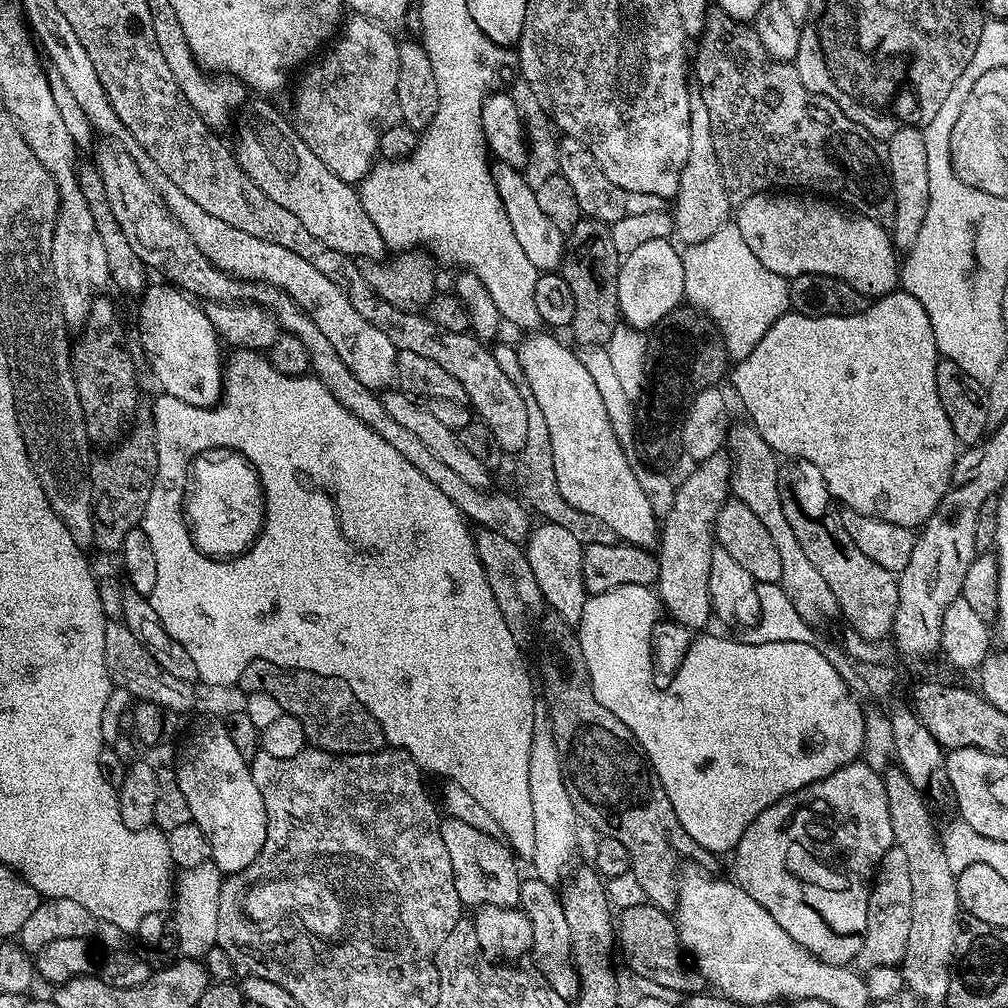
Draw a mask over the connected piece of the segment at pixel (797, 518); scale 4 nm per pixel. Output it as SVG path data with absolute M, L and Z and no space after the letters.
M788 466L781 467L778 474L778 494L782 498L786 522L790 522L790 530L794 530L802 550L806 550L806 558L810 558L818 574L826 578L826 586L830 586L834 594L839 615L844 615L848 619L847 627L862 638L887 641L892 635L894 614L898 610L897 577L890 570L882 570L878 562L866 558L866 554L862 554L862 550L858 550L858 546L850 542L850 534L846 534L835 515L811 516L800 505L800 496L788 481L791 476Z

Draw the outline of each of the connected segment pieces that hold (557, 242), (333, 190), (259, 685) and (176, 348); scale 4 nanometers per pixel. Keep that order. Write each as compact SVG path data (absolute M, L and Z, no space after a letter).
M496 162L491 165L492 181L498 192L498 198L506 212L506 218L510 222L510 230L514 230L514 238L518 238L518 246L526 253L526 258L534 262L537 273L555 272L564 261L566 251L566 234L542 214L541 208L538 207L538 198L536 189L523 175L521 169L511 168L505 164Z
M256 104L253 108L246 109L244 116L248 120L258 120L258 124L238 125L236 144L234 143L236 161L240 164L240 169L250 178L250 182L254 182L254 186L258 186L258 190L262 190L266 198L274 198L278 206L290 210L290 214L294 214L294 218L298 218L298 222L302 222L302 226L306 226L306 230L310 230L310 234L314 234L318 242L330 246L330 250L338 250L353 258L383 261L386 245L378 234L374 222L370 222L370 216L362 210L357 189L342 178L338 178L338 174L326 170L322 158L318 158L318 154L314 154L314 150L310 150L310 146L302 142L293 121L285 113L284 117L278 109L271 108L268 104Z
M255 660L250 662L250 666L246 666L246 670L242 670L238 688L241 688L241 693L244 694L265 692L270 694L270 698L278 698L278 706L282 706L284 713L296 716L298 722L302 722L307 743L313 748L321 748L324 752L337 754L359 754L361 752L379 752L381 748L385 747L386 741L378 722L366 710L366 706L362 706L354 690L350 690L350 686L337 677L324 677L322 674L313 672L297 672L274 666L274 662Z
M149 283L139 297L140 348L152 367L152 376L160 383L159 391L190 406L213 408L222 395L222 356L214 326L203 307L175 284Z

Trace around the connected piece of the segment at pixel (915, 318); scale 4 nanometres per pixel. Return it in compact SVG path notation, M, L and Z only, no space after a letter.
M897 290L873 299L863 312L853 316L804 316L791 310L785 312L776 319L774 326L770 326L770 330L766 330L766 334L762 334L762 342L754 346L748 357L731 369L730 381L748 411L747 419L758 430L758 434L762 434L764 441L781 457L805 456L820 471L829 494L841 500L844 508L853 508L858 514L916 530L936 513L936 508L948 493L952 484L952 467L958 455L956 435L950 427L950 418L946 418L946 410L942 410L942 401L938 399L937 359L934 326L930 326L930 318L926 310L922 310L922 302L918 302L914 294Z

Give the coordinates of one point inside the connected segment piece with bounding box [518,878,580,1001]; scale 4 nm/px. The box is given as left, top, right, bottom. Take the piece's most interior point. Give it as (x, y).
(551, 947)

